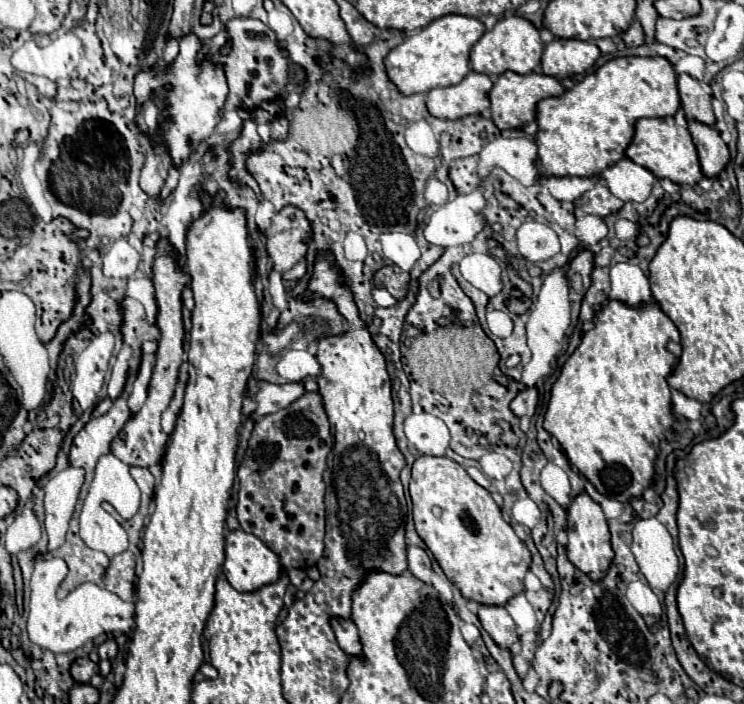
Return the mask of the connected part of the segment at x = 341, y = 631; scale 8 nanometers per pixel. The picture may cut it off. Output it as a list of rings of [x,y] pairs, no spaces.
[[[343,618],[331,620],[331,626],[333,626],[333,632],[335,632],[337,642],[343,648],[343,652],[347,652],[349,656],[361,658],[361,640],[359,640],[357,626],[351,620],[343,620]]]

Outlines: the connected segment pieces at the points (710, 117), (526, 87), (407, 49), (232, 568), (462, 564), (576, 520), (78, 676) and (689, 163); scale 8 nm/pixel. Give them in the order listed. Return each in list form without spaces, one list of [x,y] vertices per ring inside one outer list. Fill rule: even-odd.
[[[679,74],[679,94],[683,102],[683,110],[689,120],[697,120],[707,126],[715,126],[715,114],[711,106],[711,96],[703,90],[703,86],[687,76]]]
[[[503,72],[497,82],[493,84],[493,90],[489,92],[489,100],[491,100],[491,114],[493,114],[493,122],[499,130],[509,130],[509,128],[523,128],[525,124],[535,120],[535,106],[539,100],[549,98],[549,96],[561,96],[563,84],[553,78],[553,76],[545,76],[545,74],[515,74],[515,72]]]
[[[461,14],[441,16],[431,24],[427,24],[423,30],[405,38],[403,44],[399,44],[389,52],[389,56],[385,58],[387,74],[397,84],[397,88],[407,96],[417,92],[425,94],[433,88],[459,84],[471,70],[469,54],[473,44],[483,36],[483,32],[485,32],[485,24],[477,18],[461,16]]]
[[[239,528],[239,530],[229,532],[227,536],[223,574],[235,590],[255,592],[267,584],[275,584],[283,574],[283,566],[279,562],[279,556],[271,548],[267,548],[259,538],[255,538],[255,534],[247,534],[245,530]]]
[[[421,456],[413,464],[409,492],[417,534],[467,600],[505,606],[525,590],[523,576],[531,566],[531,552],[517,538],[511,524],[503,520],[491,494],[473,482],[463,466],[445,456]]]
[[[585,492],[579,494],[569,510],[569,544],[567,544],[567,556],[569,560],[583,572],[587,574],[593,582],[601,582],[607,574],[607,566],[611,564],[615,552],[611,548],[611,534],[607,528],[607,518],[597,502],[593,502]]]
[[[77,658],[71,664],[71,676],[79,684],[87,684],[91,680],[91,676],[95,676],[95,674],[99,674],[99,666],[95,662],[91,662],[89,658]]]
[[[643,118],[635,126],[635,136],[625,150],[625,156],[635,164],[651,170],[657,178],[667,178],[675,184],[695,186],[703,174],[697,158],[695,144],[687,128],[681,128],[673,122],[673,118]]]

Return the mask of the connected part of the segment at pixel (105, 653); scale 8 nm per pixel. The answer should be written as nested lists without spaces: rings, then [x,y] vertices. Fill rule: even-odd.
[[[107,638],[99,646],[99,656],[101,656],[101,660],[113,660],[117,656],[117,642],[113,638]]]

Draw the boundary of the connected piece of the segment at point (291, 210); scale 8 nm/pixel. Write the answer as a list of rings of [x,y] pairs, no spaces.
[[[285,206],[279,210],[265,232],[267,254],[277,272],[291,270],[307,254],[307,238],[313,236],[311,222],[297,206]]]

